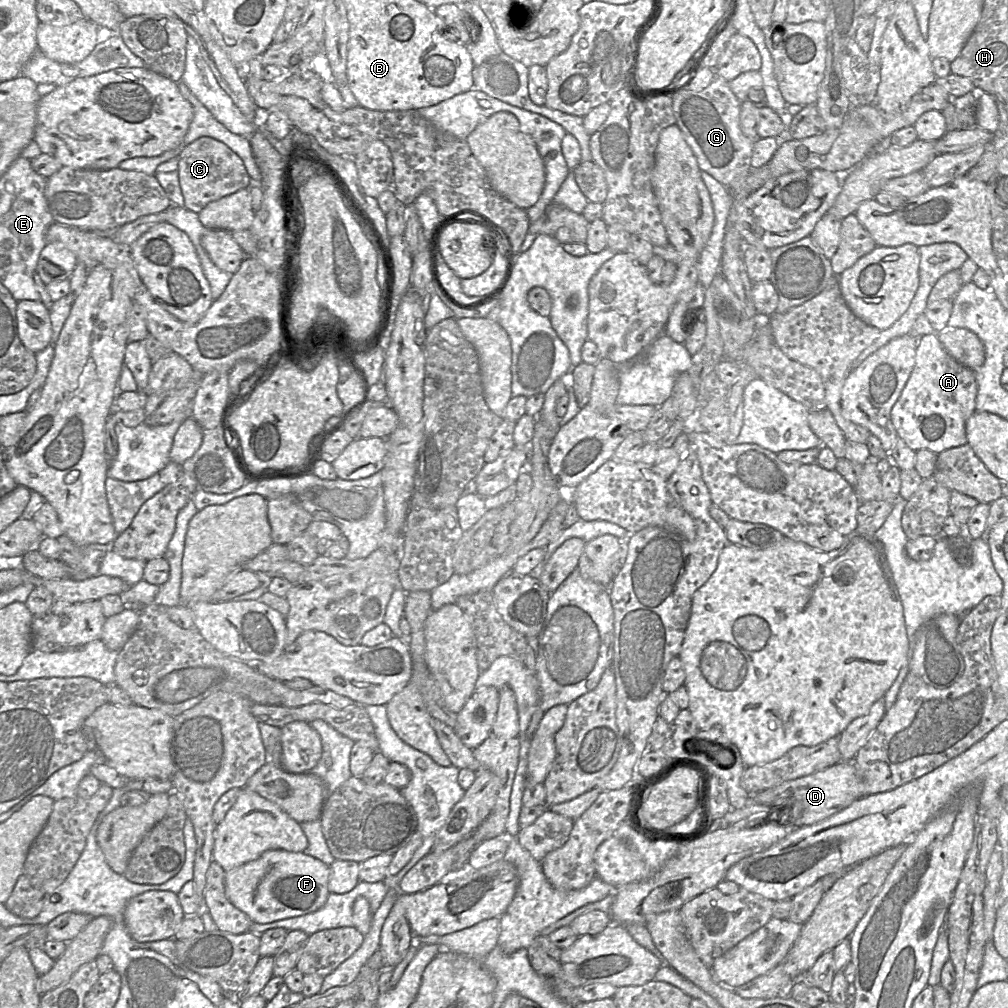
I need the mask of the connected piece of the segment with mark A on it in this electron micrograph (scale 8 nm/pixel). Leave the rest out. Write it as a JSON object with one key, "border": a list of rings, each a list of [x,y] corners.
{"border":[[[937,334],[920,337],[915,364],[891,409],[891,421],[897,436],[914,451],[926,448],[936,454],[967,443],[965,423],[976,410],[977,383],[972,369],[953,358],[940,343]]]}

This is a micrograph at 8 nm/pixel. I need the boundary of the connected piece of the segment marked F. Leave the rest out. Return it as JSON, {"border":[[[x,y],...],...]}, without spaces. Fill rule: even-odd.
{"border":[[[268,850],[257,859],[249,861],[225,874],[225,895],[253,923],[266,924],[286,918],[312,913],[321,908],[329,896],[330,866],[304,852]]]}

